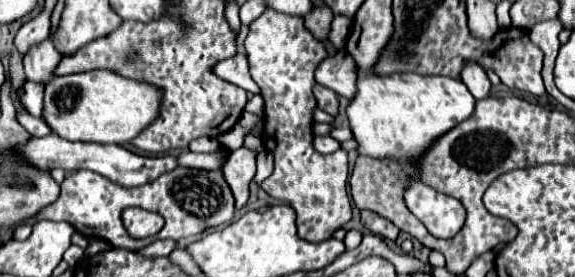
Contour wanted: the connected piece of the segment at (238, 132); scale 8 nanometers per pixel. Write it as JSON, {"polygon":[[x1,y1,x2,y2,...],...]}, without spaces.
{"polygon":[[237,123,237,125,231,127,227,133,219,135,217,141,223,141,223,145,227,145,227,149,235,151,235,149,239,149,239,147,243,145,245,135,249,135,249,133,253,133,253,129,249,129,249,127,241,127,241,125]]}

